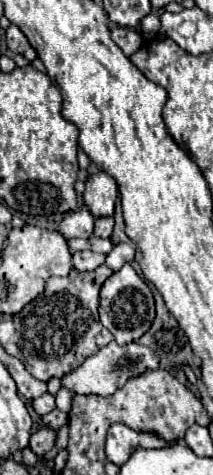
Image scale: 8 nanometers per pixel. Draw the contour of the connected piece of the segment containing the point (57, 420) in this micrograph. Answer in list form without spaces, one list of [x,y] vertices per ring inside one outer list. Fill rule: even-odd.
[[[54,409],[52,413],[48,413],[48,415],[42,417],[42,423],[46,427],[50,427],[50,429],[60,429],[64,423],[68,423],[68,415],[62,413],[60,409]]]

